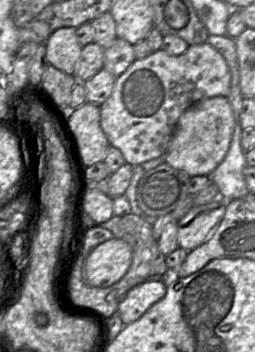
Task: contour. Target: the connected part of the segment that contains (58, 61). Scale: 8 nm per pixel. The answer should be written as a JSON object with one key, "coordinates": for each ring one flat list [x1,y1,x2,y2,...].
{"coordinates":[[61,27,51,33,45,42,49,63,59,70,73,74,82,46,76,37,76,28]]}

